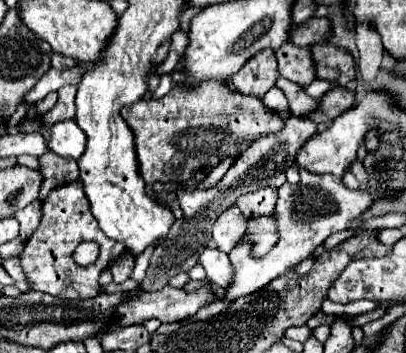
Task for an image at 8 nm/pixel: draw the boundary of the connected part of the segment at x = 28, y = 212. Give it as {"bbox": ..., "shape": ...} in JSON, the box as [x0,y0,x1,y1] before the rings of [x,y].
{"bbox":[16,199,42,239],"shape":[[[36,199],[36,203],[24,207],[22,211],[16,213],[16,219],[20,223],[20,237],[22,239],[28,239],[28,235],[32,235],[32,231],[36,231],[38,223],[40,223],[40,207],[42,207],[42,201]]]}

